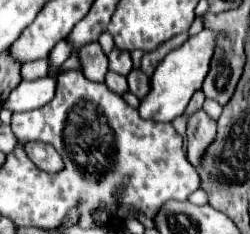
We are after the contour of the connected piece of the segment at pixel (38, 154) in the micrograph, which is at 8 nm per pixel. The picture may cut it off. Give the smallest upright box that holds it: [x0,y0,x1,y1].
[26,143,62,173]

